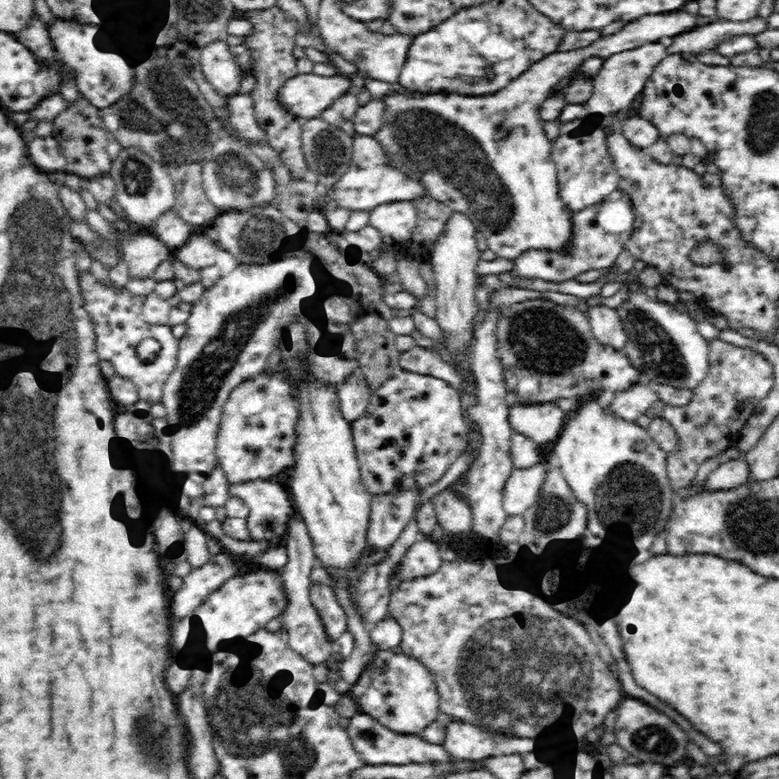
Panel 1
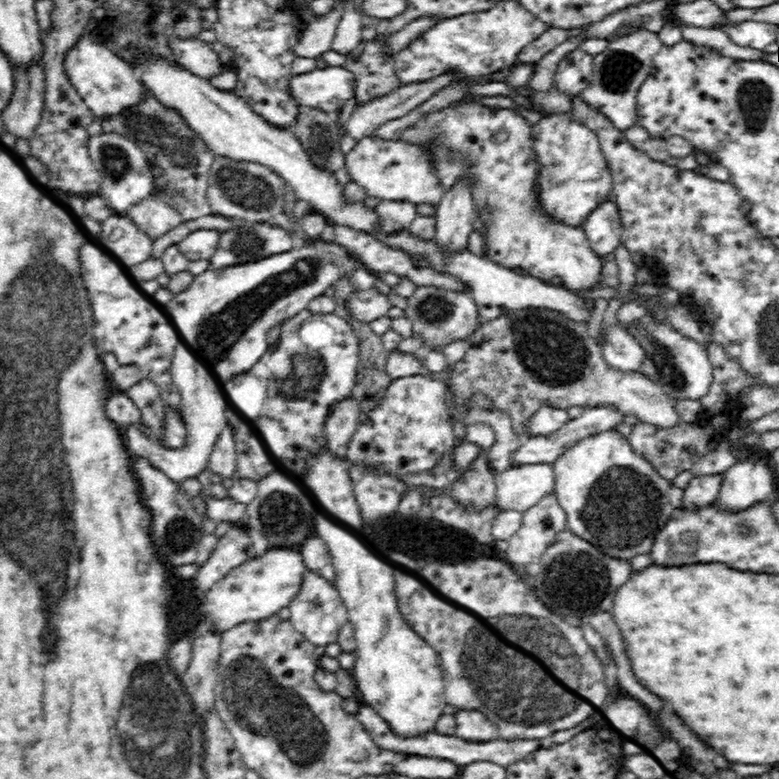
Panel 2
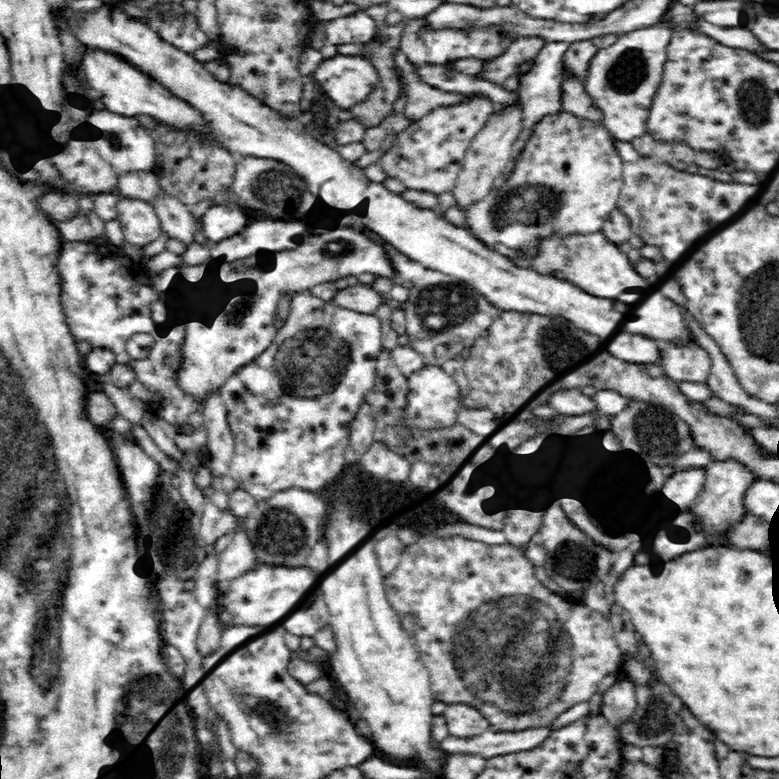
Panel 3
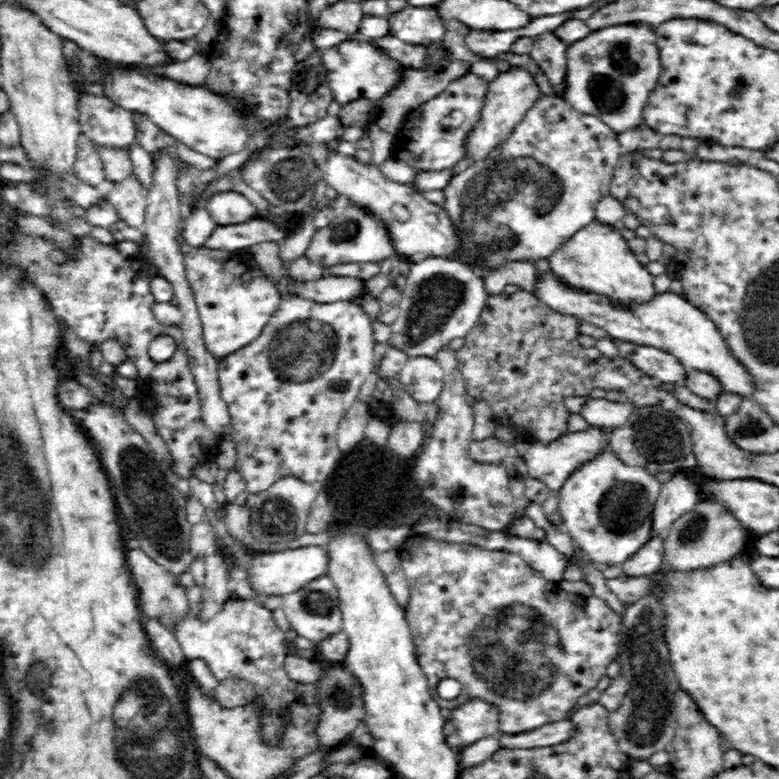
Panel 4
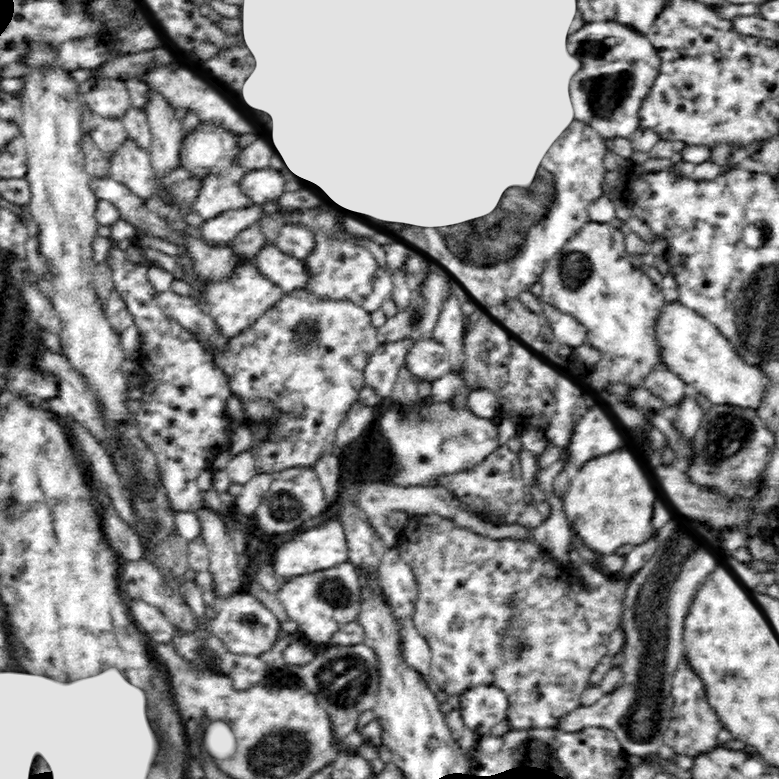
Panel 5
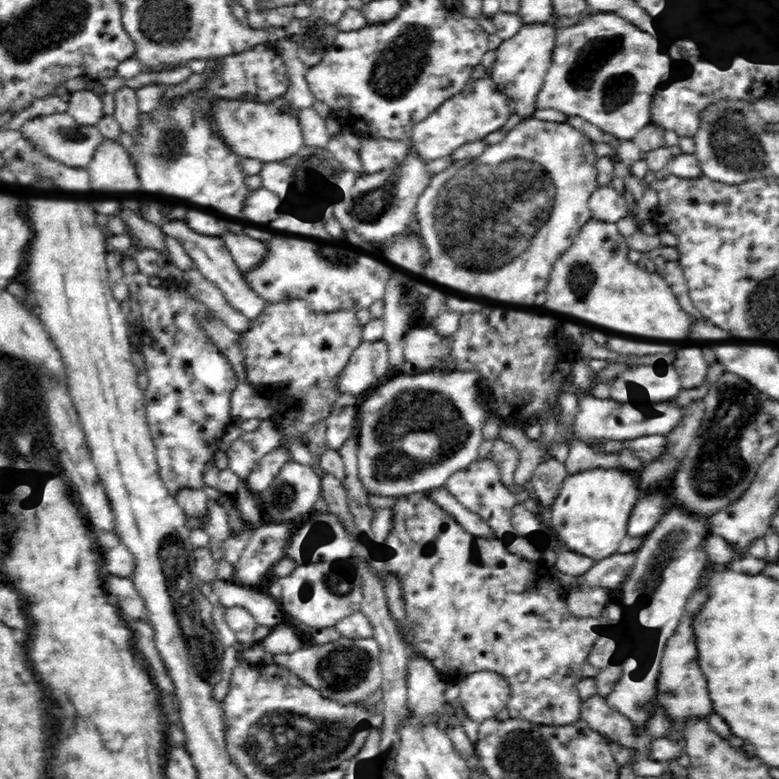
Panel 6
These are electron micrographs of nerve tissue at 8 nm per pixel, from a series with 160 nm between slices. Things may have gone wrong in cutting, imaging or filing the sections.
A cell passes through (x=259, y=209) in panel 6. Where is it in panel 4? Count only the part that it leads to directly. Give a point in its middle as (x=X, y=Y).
(x=230, y=208)

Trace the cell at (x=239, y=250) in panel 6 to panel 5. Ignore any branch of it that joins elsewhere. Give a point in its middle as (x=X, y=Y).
(x=285, y=273)

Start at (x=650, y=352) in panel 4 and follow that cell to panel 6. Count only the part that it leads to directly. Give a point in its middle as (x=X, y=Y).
(x=689, y=362)

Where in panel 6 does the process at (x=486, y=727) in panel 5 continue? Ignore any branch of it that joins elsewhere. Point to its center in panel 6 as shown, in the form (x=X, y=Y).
(x=483, y=694)

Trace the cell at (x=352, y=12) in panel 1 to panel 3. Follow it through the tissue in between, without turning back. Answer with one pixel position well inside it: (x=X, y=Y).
(x=417, y=1)

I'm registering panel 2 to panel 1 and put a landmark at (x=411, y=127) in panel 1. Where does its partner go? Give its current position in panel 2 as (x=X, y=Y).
(x=407, y=131)

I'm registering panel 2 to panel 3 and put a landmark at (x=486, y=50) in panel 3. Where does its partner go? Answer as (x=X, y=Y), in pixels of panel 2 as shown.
(x=479, y=48)

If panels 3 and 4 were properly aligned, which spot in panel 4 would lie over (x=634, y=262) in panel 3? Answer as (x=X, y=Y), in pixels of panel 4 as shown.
(x=624, y=251)

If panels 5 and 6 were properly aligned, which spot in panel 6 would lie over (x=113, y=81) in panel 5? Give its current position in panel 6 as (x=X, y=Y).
(x=100, y=107)

